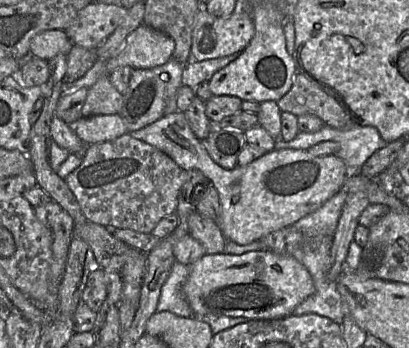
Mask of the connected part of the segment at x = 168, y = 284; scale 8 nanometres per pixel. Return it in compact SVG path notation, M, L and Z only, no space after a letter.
M174 261L169 275L162 285L156 312L169 311L177 316L193 316L192 310L183 295L183 286L190 267Z

